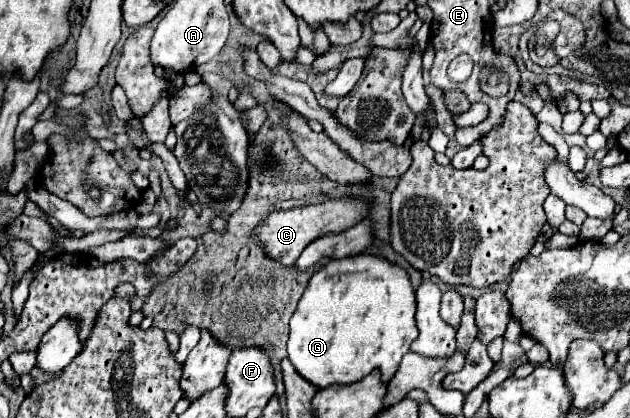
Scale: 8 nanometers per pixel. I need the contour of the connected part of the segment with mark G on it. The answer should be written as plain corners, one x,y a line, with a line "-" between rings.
346,256
344,260
330,260
322,264
310,278
304,296
300,298
296,312
290,320
288,358
300,376
312,384
324,388
330,384
350,384
368,376
374,368
380,368
382,380
390,380
400,366
400,360
410,352
410,344
416,338
416,296
414,286
406,270
398,264
388,264
380,256

